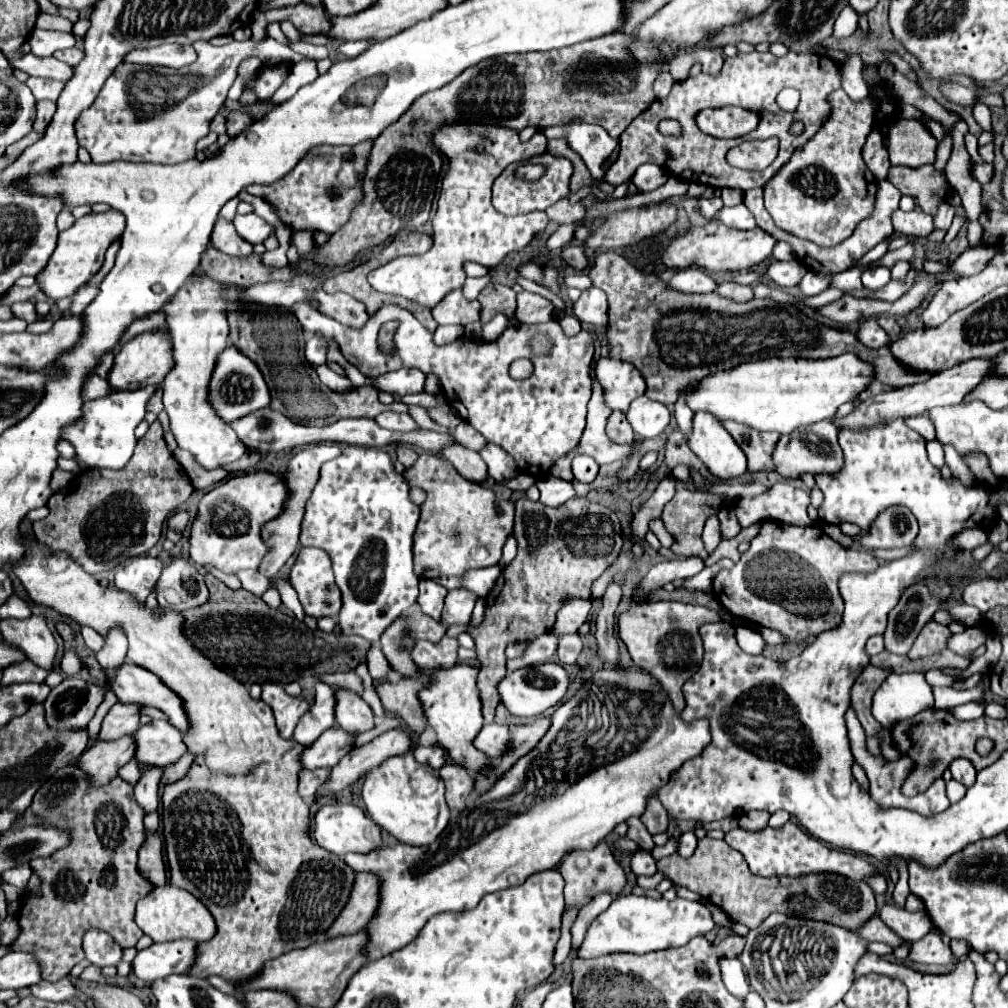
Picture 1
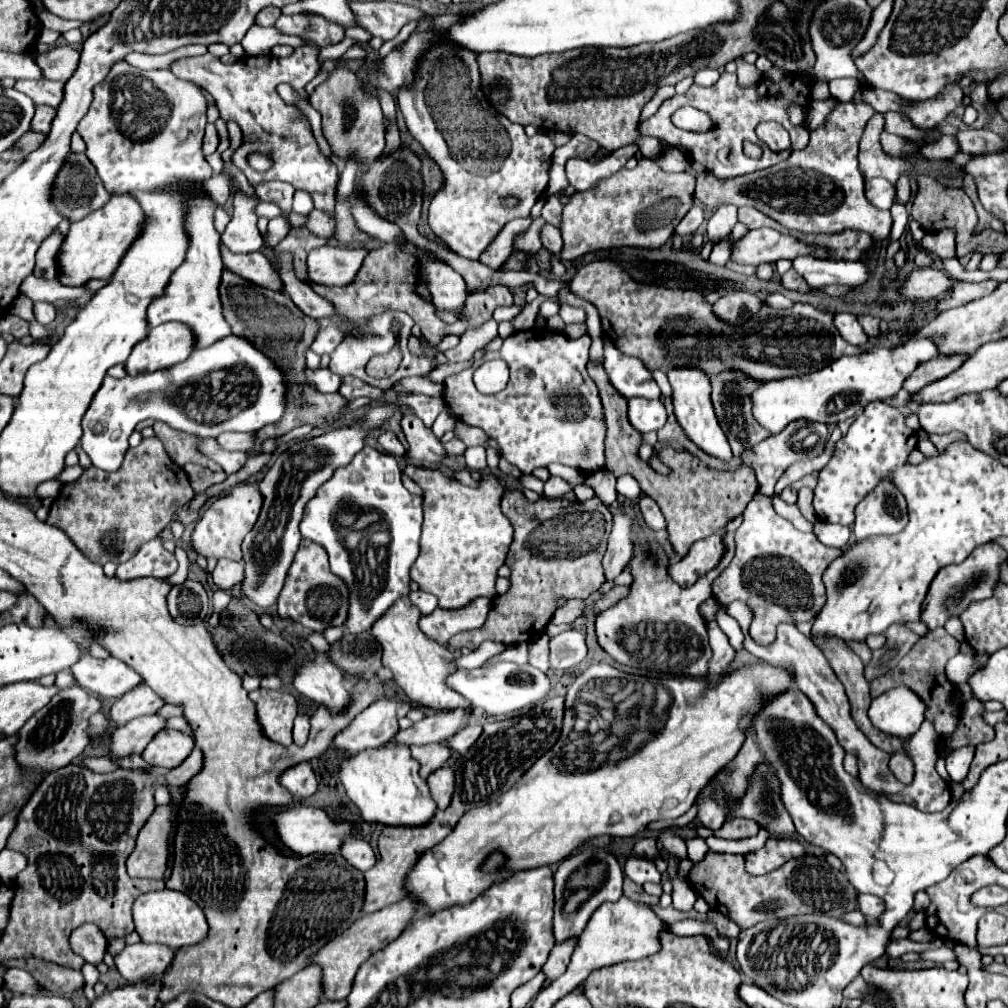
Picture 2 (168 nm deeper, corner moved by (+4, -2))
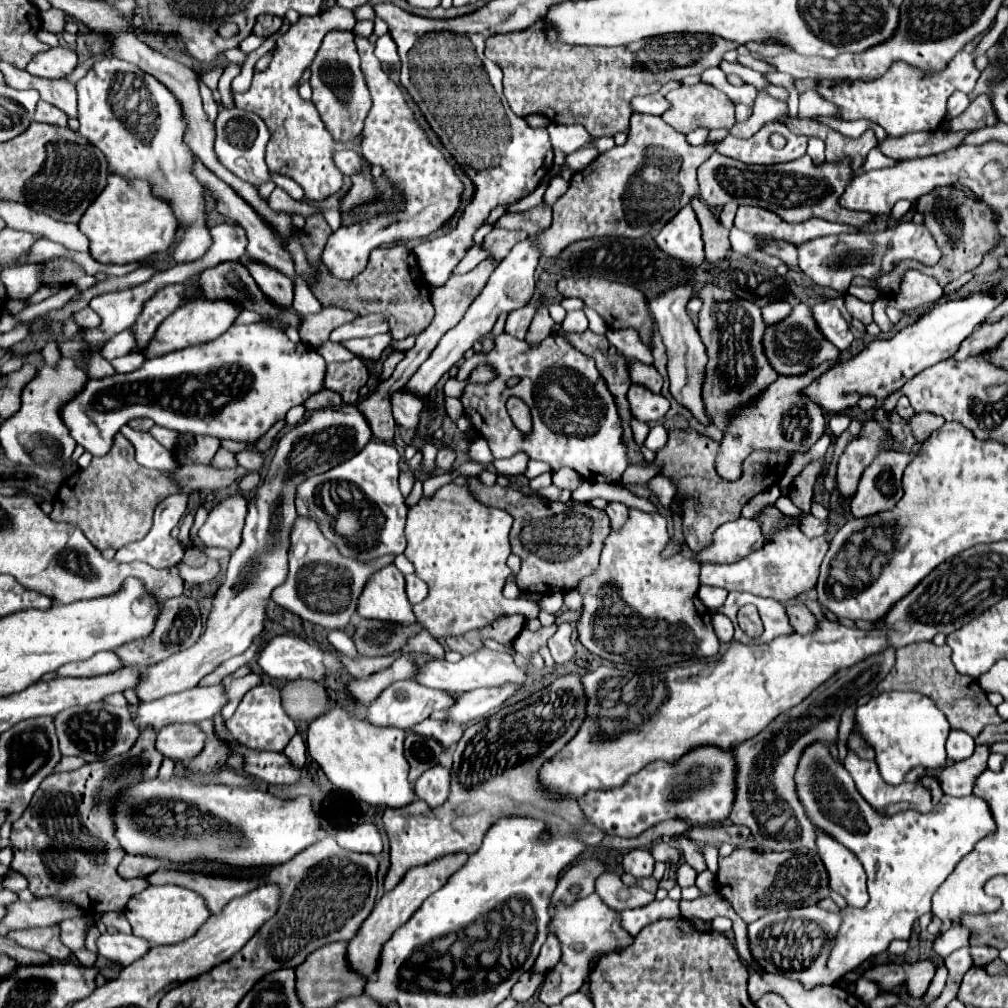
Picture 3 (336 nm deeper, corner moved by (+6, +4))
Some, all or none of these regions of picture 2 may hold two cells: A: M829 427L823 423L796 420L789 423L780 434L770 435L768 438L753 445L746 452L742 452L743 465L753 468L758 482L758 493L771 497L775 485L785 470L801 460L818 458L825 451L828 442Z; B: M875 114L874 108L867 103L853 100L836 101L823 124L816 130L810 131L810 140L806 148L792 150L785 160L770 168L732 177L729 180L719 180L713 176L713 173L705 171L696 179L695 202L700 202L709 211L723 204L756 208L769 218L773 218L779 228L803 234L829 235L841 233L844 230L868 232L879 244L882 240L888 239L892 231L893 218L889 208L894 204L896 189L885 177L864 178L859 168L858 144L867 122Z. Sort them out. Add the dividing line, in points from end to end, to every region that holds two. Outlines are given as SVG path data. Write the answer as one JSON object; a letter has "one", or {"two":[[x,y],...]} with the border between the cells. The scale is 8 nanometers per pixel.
{"A":"one","B":{"two":[[866,179],[864,181],[865,197],[874,206],[888,210]]}}

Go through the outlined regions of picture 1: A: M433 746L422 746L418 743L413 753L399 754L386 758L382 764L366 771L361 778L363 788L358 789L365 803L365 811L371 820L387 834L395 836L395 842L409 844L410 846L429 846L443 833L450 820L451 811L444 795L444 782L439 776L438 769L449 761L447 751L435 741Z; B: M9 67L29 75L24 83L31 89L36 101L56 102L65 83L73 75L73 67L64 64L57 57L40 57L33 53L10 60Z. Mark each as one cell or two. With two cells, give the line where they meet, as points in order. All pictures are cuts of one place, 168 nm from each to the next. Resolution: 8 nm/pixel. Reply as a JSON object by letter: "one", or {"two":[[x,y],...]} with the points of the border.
{"A":{"two":[[412,753],[422,764],[430,765],[437,770]]},"B":{"two":[[29,77],[39,76],[56,79],[64,83]]}}

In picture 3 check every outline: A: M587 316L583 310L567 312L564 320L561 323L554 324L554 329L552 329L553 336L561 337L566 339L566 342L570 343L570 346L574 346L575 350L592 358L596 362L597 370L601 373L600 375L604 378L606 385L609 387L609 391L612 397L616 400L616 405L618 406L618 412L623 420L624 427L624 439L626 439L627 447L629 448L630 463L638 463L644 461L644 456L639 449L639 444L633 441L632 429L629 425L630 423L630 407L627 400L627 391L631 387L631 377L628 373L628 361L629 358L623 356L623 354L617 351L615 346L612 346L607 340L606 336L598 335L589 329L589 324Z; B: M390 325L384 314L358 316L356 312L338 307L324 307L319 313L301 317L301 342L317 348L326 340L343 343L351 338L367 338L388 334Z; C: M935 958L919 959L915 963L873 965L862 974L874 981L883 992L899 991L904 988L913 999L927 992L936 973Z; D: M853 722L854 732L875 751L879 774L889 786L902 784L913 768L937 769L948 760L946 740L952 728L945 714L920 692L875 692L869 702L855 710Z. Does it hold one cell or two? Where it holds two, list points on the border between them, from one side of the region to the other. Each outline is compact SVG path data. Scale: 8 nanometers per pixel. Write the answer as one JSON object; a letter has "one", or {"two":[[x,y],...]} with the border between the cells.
{"A":{"two":[[562,324],[567,331],[580,332],[588,329]]},"B":{"two":[[358,316],[333,329],[329,333],[330,339]]},"C":"one","D":"one"}

